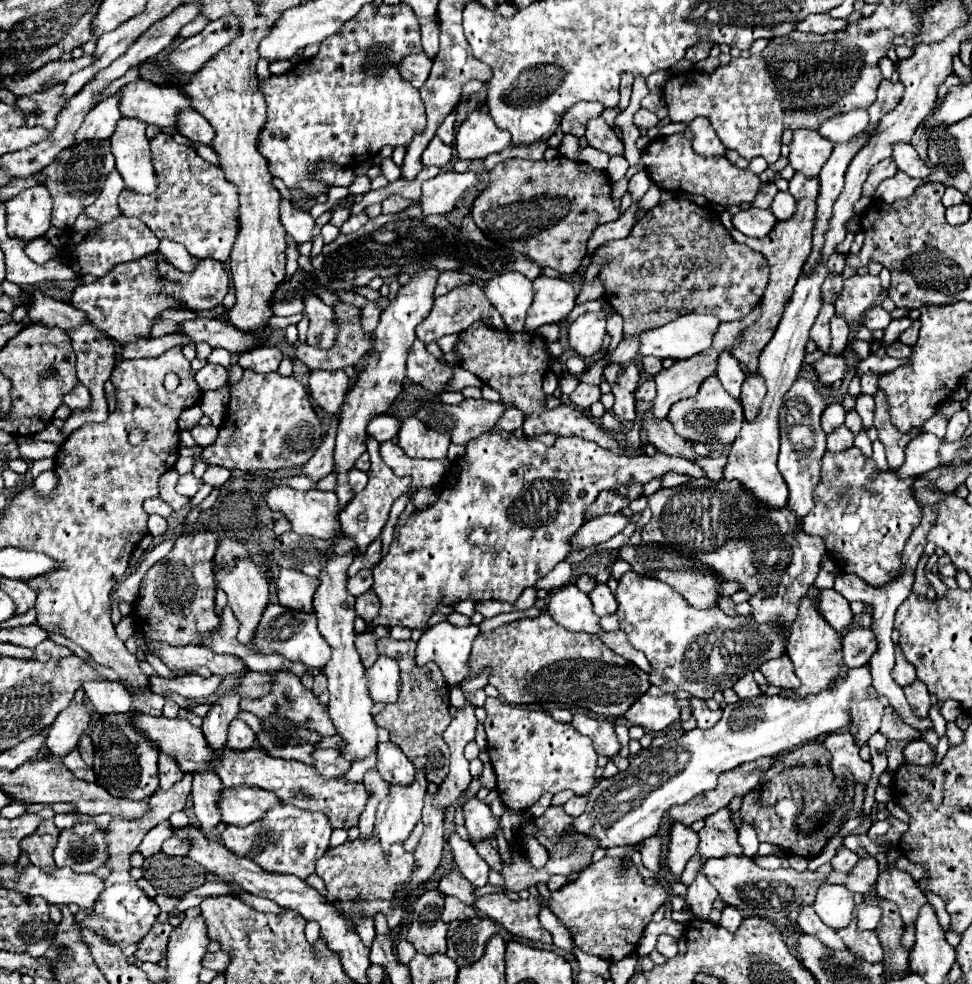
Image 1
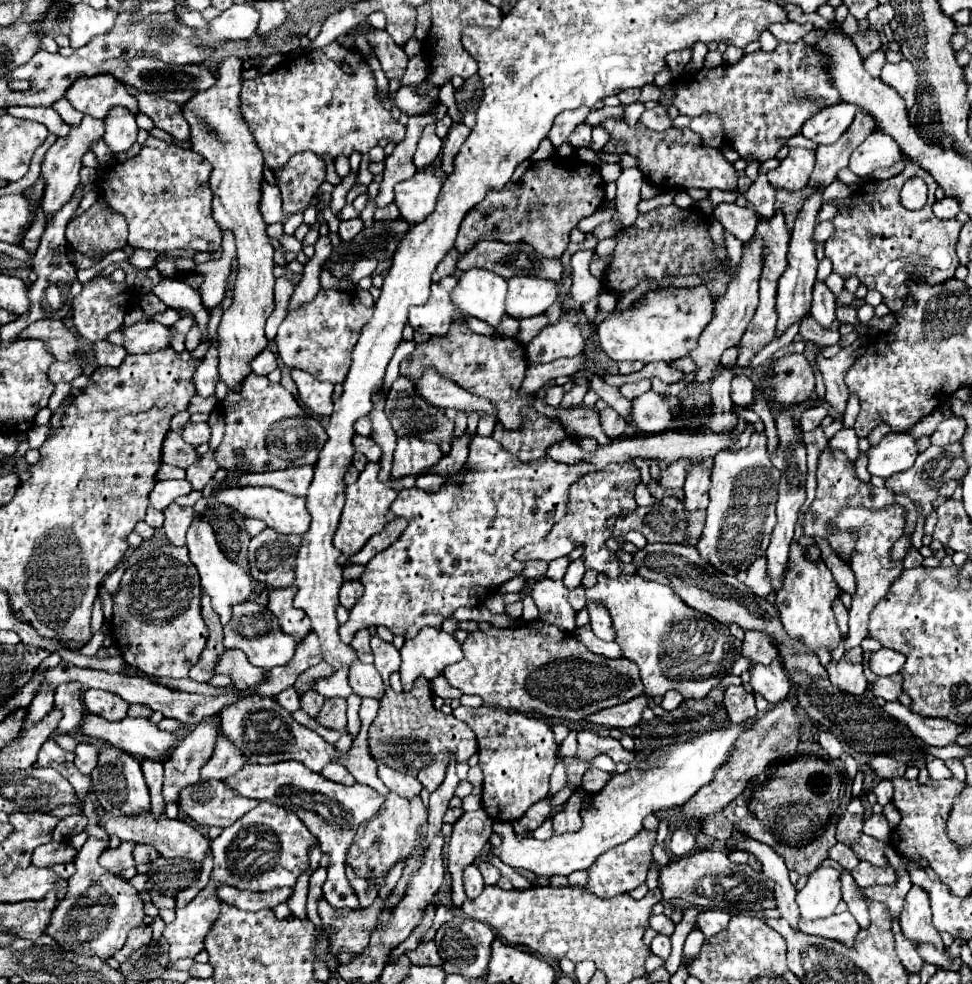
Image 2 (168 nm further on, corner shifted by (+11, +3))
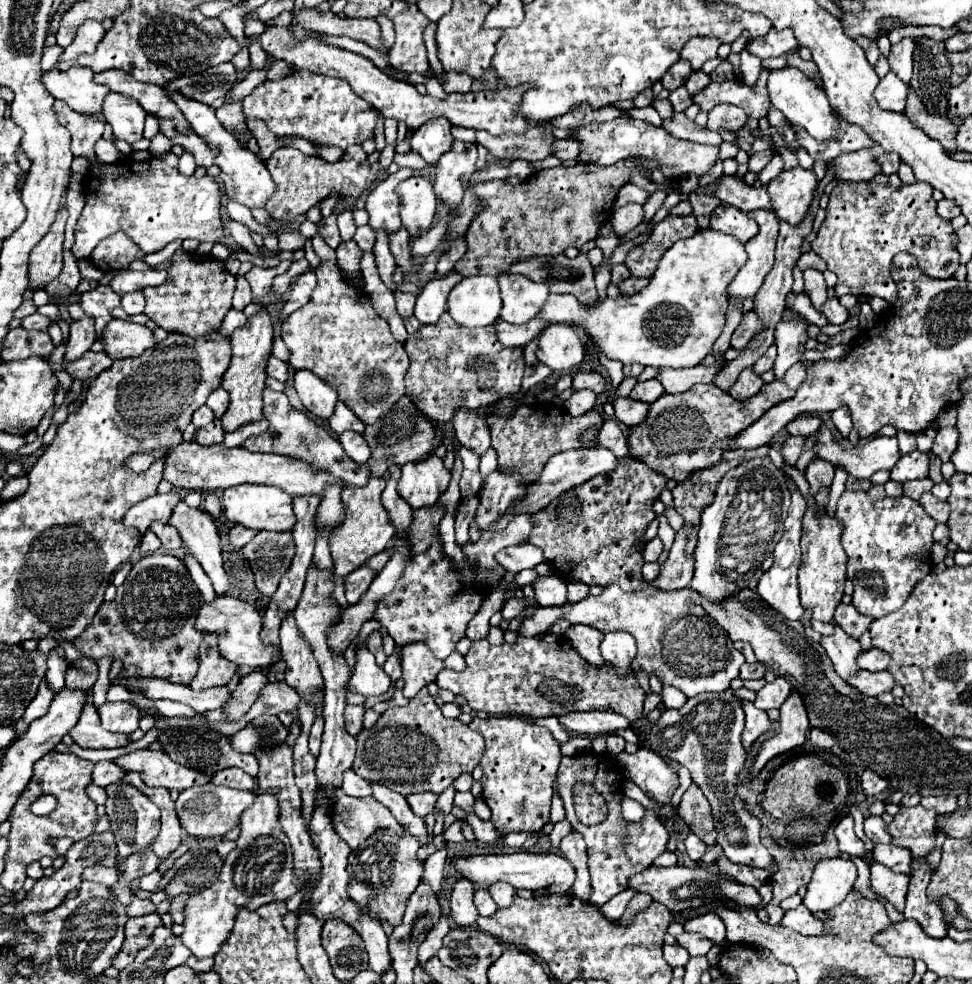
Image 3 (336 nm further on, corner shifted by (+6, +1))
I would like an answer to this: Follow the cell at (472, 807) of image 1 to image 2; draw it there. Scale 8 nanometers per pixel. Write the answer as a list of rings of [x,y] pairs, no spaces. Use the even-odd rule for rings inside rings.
[[[484,809],[474,813],[464,813],[460,821],[454,823],[448,845],[448,871],[452,875],[452,905],[462,907],[466,901],[462,873],[480,855],[484,845],[492,835],[492,819]]]

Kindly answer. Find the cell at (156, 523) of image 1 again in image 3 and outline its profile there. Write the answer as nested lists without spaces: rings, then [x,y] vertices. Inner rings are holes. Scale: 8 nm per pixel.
[[[147,529],[147,531],[143,533],[143,537],[141,537],[141,551],[143,551],[143,555],[153,553],[153,551],[157,551],[159,547],[161,547],[159,537],[157,537],[151,529]]]

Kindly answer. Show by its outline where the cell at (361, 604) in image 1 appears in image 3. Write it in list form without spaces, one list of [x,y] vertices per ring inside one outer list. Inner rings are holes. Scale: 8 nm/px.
[[[359,567],[351,575],[345,577],[345,595],[347,595],[349,605],[355,605],[359,601],[359,597],[367,591],[373,577],[375,577],[375,573],[367,567]]]

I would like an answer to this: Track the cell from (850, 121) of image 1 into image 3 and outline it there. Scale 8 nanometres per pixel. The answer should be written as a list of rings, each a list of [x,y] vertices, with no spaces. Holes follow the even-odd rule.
[[[783,67],[771,73],[769,83],[769,97],[773,101],[773,107],[777,107],[793,125],[803,127],[809,135],[813,135],[819,141],[827,141],[827,139],[837,139],[839,137],[839,123],[841,117],[837,113],[833,113],[833,107],[827,103],[827,95],[821,87],[813,85],[809,77],[805,77],[805,73],[801,73],[795,67]]]

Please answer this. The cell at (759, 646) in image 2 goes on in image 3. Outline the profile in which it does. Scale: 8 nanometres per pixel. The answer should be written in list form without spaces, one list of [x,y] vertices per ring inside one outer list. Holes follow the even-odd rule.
[[[743,663],[741,665],[741,679],[761,679],[767,671],[767,665],[765,663]]]

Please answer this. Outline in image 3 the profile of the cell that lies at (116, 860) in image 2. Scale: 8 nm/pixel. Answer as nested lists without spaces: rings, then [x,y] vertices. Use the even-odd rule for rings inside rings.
[[[89,867],[87,871],[83,871],[83,879],[97,881],[105,887],[111,887],[119,881],[119,871],[117,867]]]

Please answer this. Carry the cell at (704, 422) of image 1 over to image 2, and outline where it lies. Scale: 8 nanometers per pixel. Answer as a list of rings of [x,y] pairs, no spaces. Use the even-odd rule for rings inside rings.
[[[654,391],[644,393],[642,397],[636,397],[632,401],[630,419],[636,425],[636,429],[644,435],[662,433],[664,429],[670,429],[670,425],[674,425],[674,419],[664,397]]]

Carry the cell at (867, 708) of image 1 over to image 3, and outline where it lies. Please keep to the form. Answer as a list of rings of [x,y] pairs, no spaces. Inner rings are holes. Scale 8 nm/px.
[[[835,627],[835,633],[831,637],[823,637],[821,645],[829,659],[833,661],[833,667],[839,673],[839,677],[849,679],[855,673],[859,673],[857,657],[863,653],[863,649],[859,641],[847,637],[847,633],[841,627]]]

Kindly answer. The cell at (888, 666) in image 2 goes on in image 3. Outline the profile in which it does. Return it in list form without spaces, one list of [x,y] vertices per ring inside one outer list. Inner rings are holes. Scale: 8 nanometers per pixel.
[[[869,649],[859,655],[857,665],[865,671],[887,671],[887,667],[891,665],[891,657],[879,649]]]

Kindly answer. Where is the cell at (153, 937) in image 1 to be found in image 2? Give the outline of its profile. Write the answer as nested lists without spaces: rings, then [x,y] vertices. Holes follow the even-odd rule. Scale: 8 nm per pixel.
[[[144,917],[144,927],[138,927],[138,929],[130,931],[130,937],[126,939],[126,945],[114,955],[114,959],[118,963],[128,961],[128,957],[134,949],[142,949],[146,943],[152,941],[152,925],[150,923],[152,923],[152,917]]]

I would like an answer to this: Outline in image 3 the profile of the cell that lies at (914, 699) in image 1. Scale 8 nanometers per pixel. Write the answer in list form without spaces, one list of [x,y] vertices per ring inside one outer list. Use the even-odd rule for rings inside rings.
[[[859,671],[847,683],[869,697],[879,697],[883,693],[891,693],[891,689],[895,687],[895,677],[889,671],[879,671],[879,673]]]

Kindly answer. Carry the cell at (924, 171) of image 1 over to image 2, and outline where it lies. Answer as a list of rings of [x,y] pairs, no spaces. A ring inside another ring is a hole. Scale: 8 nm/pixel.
[[[874,131],[872,135],[868,135],[864,139],[862,145],[858,145],[852,151],[848,169],[858,177],[866,177],[874,169],[890,167],[898,161],[902,161],[902,153],[900,153],[898,145],[894,145],[894,139],[886,137],[884,133]]]

